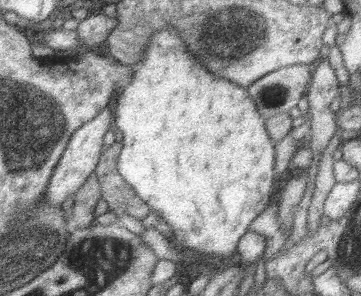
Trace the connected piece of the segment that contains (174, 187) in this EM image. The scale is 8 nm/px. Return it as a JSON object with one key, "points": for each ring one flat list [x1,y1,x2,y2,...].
{"points":[[175,27,157,31,151,47,141,63,133,65,135,77,123,89,113,109,115,127,123,133,123,151,119,159,121,177,137,191,141,199,159,213,171,227,171,245,179,251,195,251,195,255,227,259,237,251,241,235,249,223,271,203,269,197,281,179,275,175,275,143,265,129,249,91,237,83,213,75,183,43]]}

